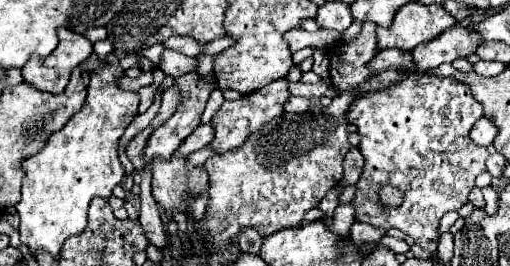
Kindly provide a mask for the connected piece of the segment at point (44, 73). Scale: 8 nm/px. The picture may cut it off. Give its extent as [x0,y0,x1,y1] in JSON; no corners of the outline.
[21,29,93,93]

